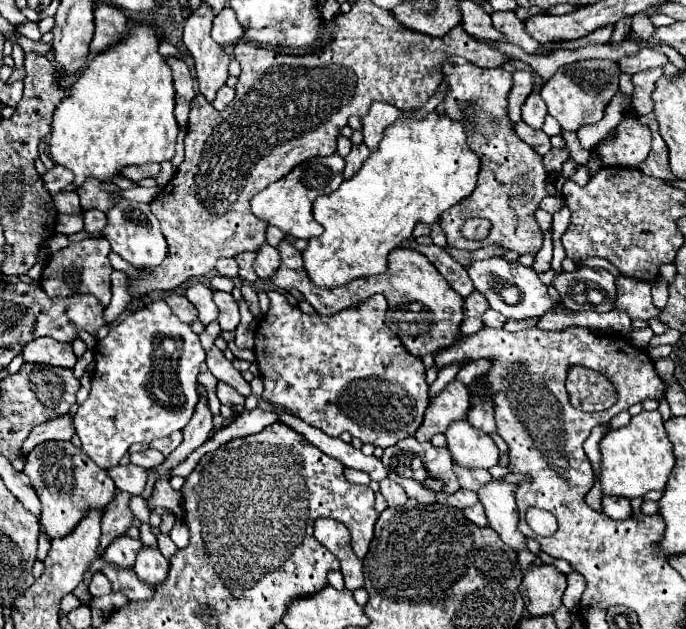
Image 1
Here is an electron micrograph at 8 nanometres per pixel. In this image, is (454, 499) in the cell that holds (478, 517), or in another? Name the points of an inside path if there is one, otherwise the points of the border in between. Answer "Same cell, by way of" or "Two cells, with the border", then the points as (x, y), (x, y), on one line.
Two cells, with the border (463, 510), (466, 507), (471, 507), (472, 505), (475, 505), (479, 502)

